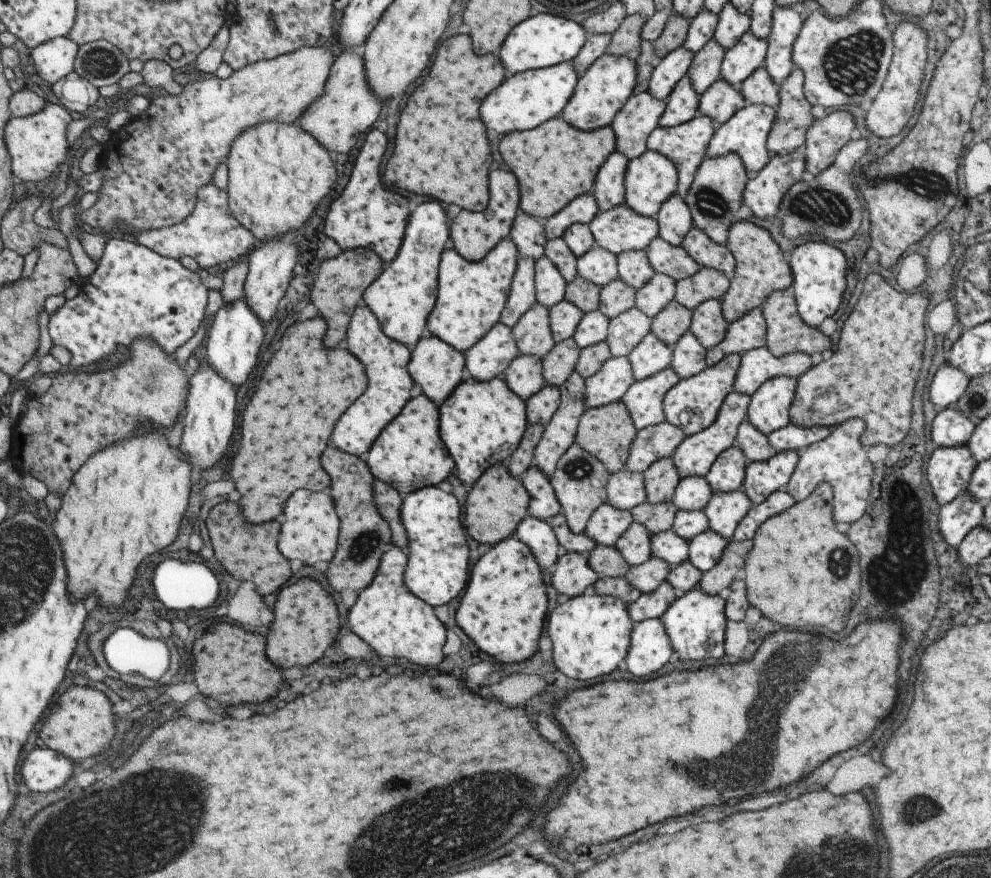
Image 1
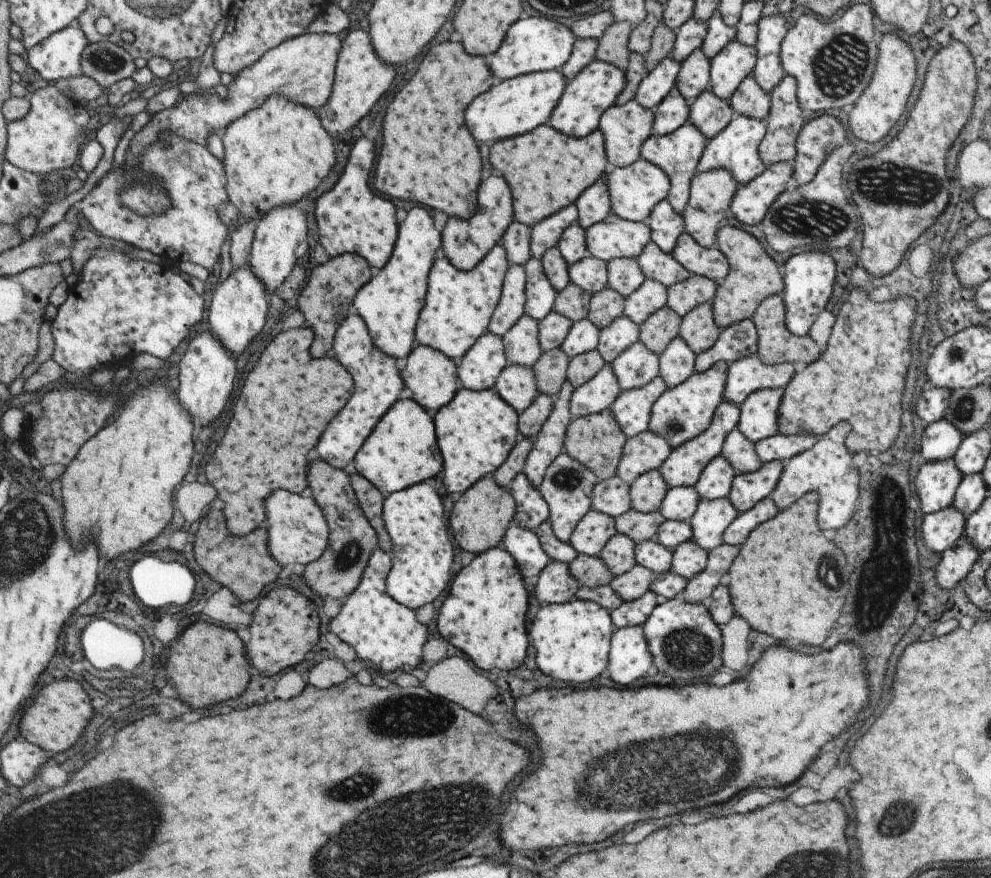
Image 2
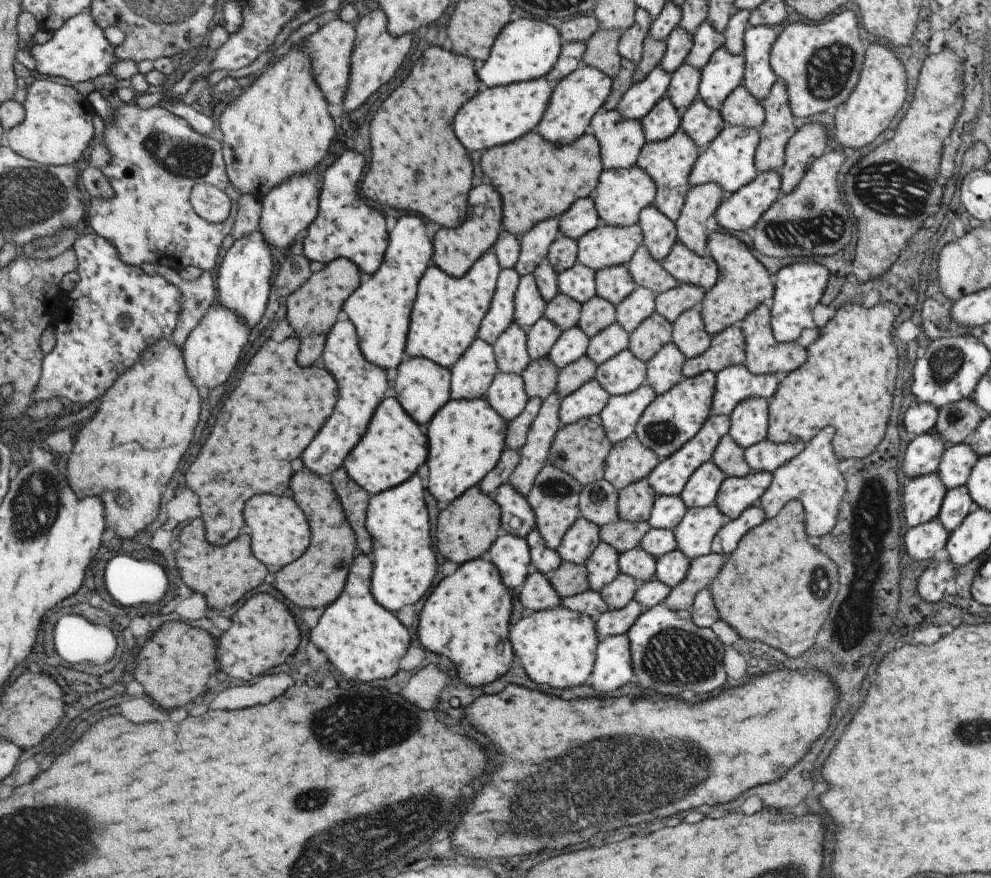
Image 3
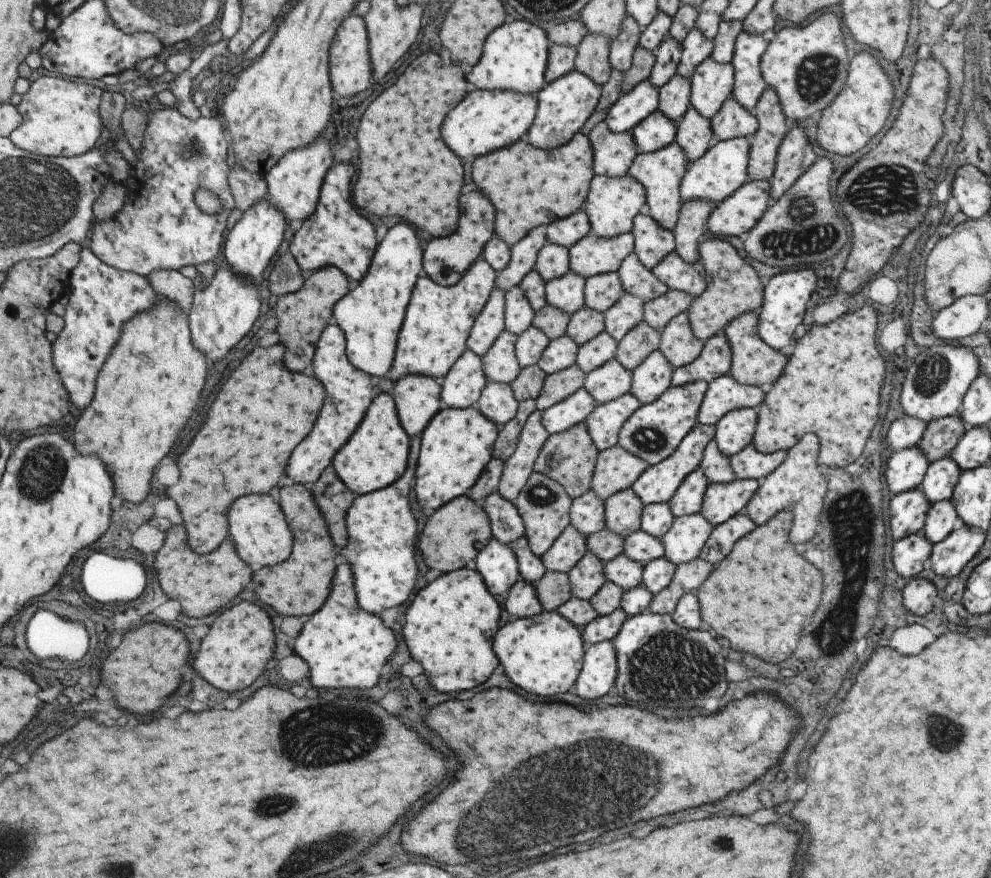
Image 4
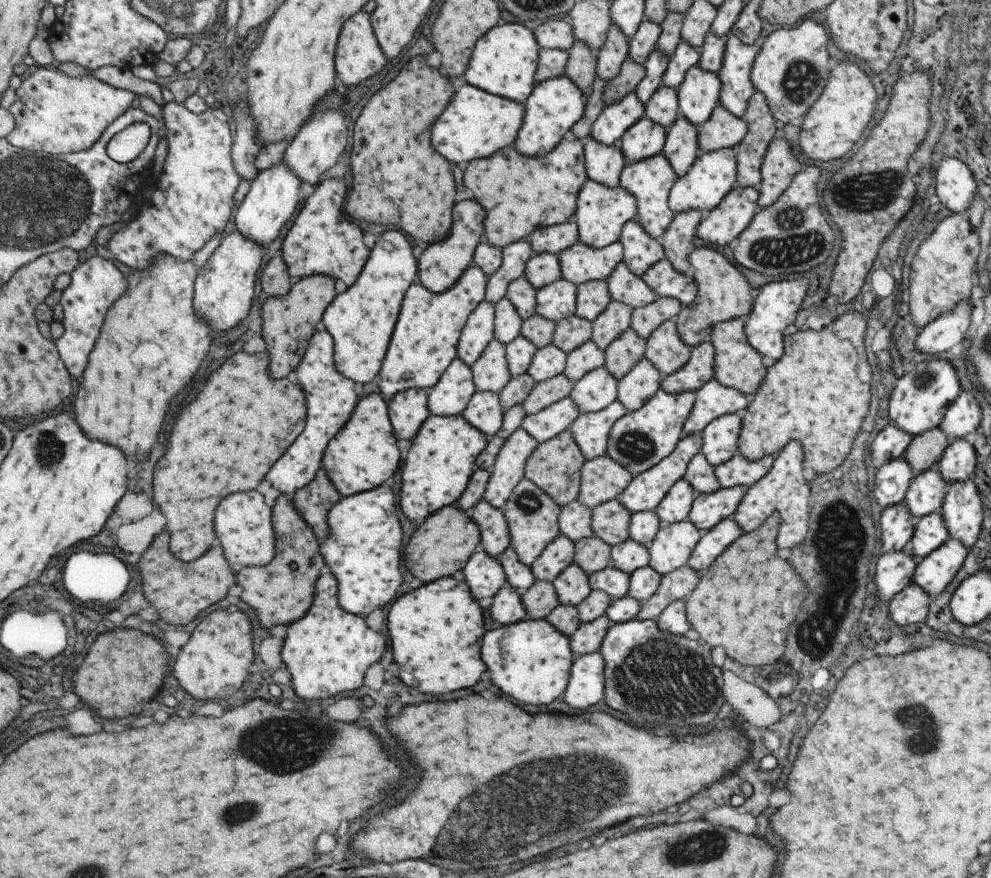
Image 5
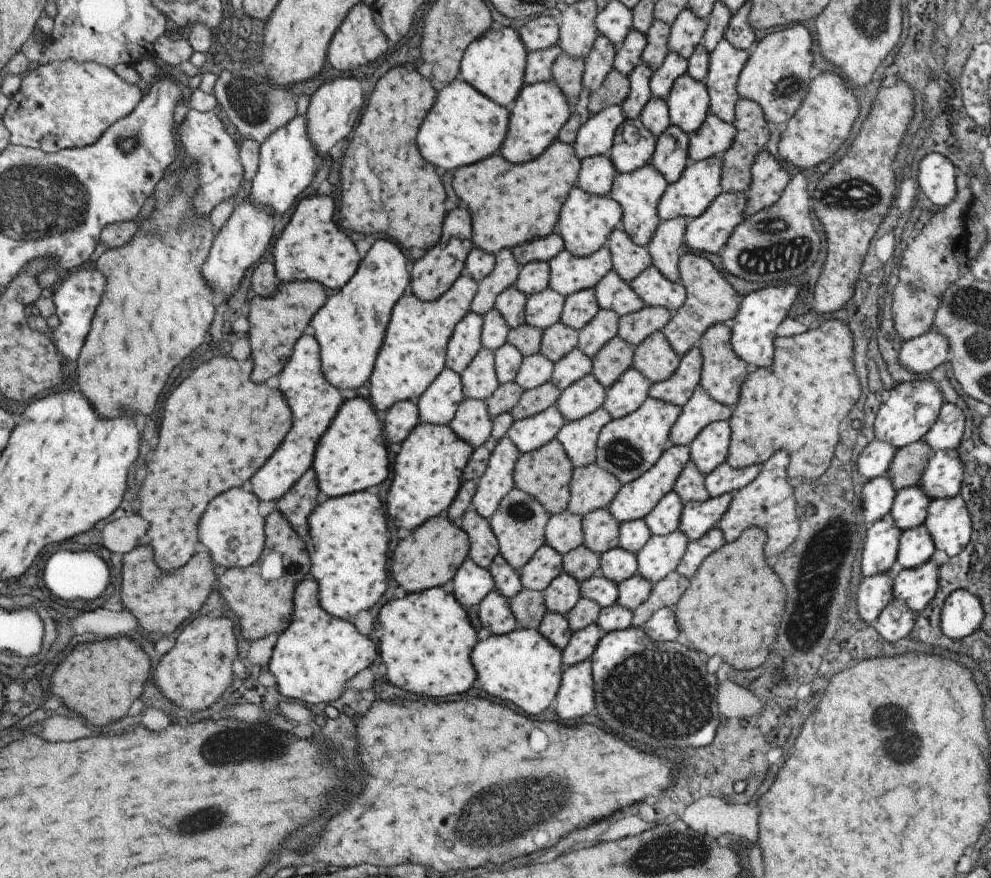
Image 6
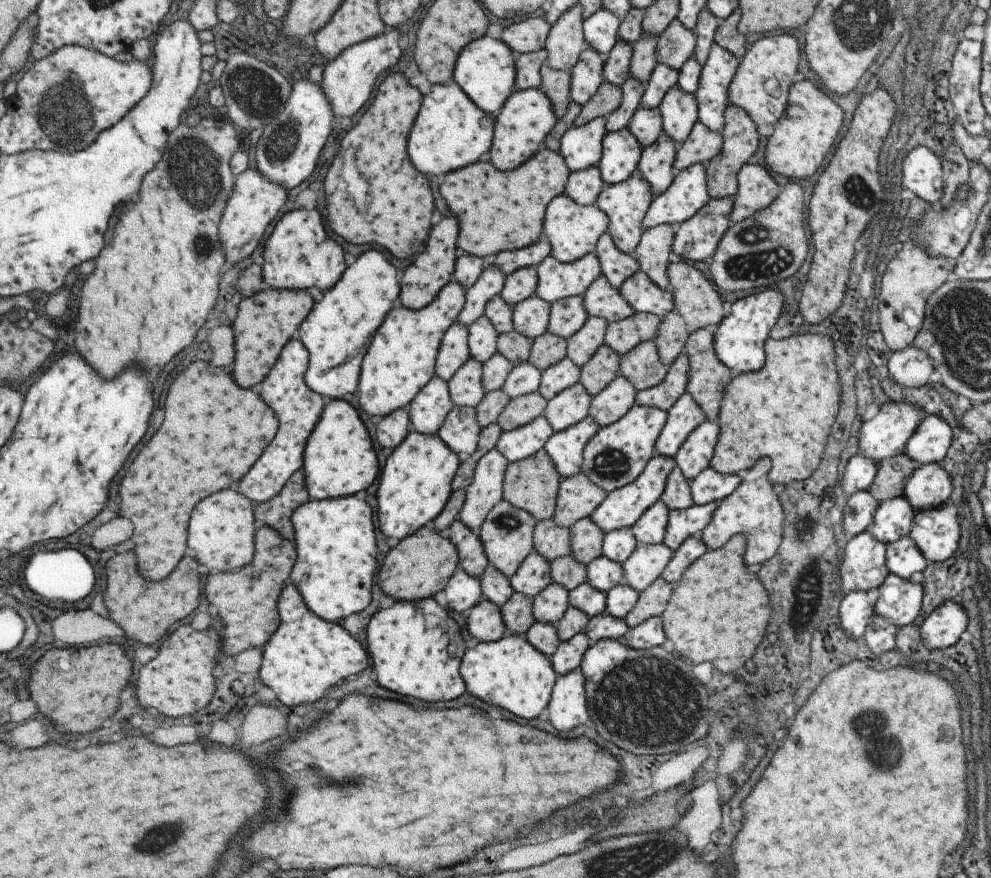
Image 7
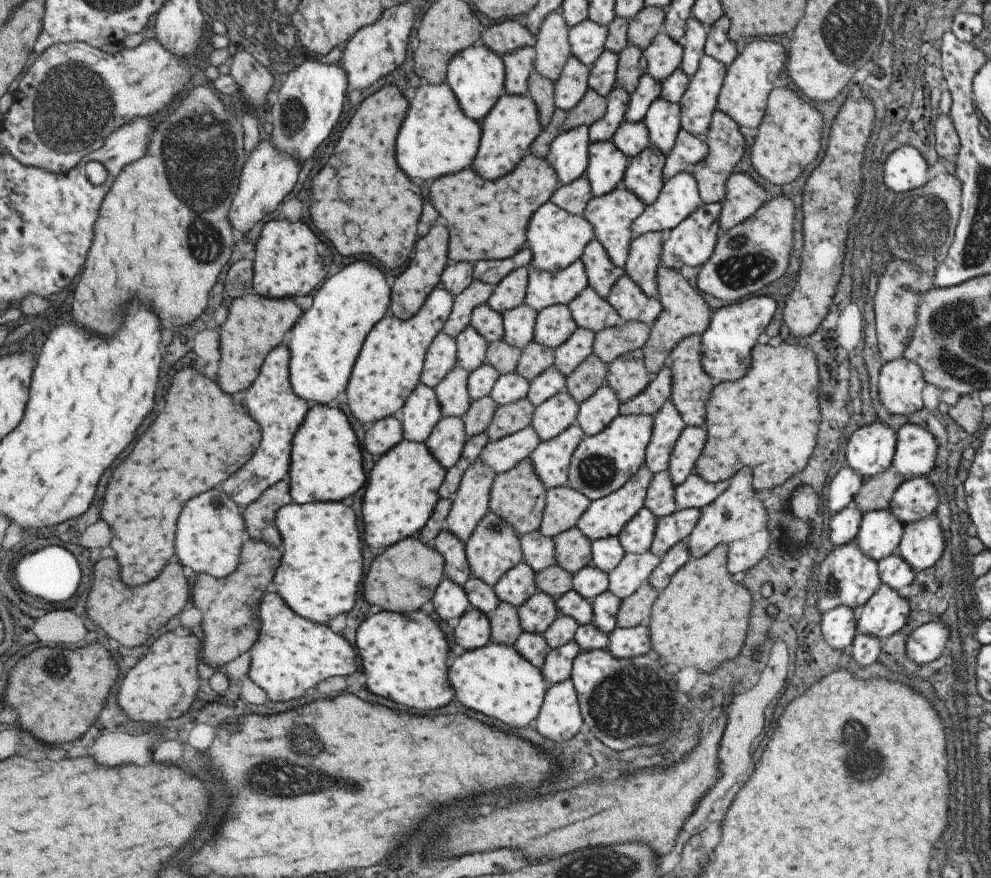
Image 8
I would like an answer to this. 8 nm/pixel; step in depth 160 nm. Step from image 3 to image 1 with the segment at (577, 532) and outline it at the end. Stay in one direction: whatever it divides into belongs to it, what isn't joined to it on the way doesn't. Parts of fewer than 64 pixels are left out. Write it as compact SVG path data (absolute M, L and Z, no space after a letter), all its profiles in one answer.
M603 503L590 516L583 533L597 545L613 547L631 523L630 509L618 509L609 503Z

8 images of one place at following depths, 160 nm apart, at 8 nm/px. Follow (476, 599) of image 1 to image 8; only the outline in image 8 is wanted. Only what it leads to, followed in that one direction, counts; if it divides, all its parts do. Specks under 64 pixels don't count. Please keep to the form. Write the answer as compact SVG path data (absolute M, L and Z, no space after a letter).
M379 611L359 624L355 646L360 656L359 667L366 676L365 686L373 694L415 710L435 710L454 698L445 663L449 646L434 615L420 611L407 614Z

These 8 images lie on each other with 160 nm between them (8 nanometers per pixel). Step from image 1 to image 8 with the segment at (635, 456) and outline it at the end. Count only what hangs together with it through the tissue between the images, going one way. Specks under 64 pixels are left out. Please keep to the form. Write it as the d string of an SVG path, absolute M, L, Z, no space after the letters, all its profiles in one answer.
M565 485L546 490L539 529L544 537L552 539L556 534L575 527L577 519L591 502L581 492Z

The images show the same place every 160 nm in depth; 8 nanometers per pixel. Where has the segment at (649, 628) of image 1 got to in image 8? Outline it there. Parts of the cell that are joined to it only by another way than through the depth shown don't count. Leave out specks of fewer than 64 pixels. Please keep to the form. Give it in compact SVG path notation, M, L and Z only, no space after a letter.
M569 678L549 684L535 717L535 730L549 740L569 740L583 724L576 692Z

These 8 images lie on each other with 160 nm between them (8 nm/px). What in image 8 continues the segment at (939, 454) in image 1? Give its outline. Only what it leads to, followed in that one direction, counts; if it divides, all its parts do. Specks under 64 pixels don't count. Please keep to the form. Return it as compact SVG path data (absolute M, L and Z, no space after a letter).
M855 539L835 547L817 570L816 594L813 594L813 597L817 599L820 614L837 605L845 605L852 609L859 605L863 606L882 583L877 572L876 560L865 556L865 553L857 546Z

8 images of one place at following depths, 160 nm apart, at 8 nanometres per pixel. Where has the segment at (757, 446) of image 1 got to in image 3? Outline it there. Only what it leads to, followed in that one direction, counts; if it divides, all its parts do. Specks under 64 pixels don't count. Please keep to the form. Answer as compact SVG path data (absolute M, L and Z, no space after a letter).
M728 434L719 439L709 461L716 464L726 477L742 477L751 472L744 459L744 449Z

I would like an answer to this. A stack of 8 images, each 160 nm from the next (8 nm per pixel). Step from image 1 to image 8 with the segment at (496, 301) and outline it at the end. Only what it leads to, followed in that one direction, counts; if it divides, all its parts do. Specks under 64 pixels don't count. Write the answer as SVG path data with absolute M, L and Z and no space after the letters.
M437 286L413 316L401 320L385 314L371 327L344 390L348 409L359 422L375 422L383 417L398 415L405 399L420 382L427 347L433 337L441 332L452 304L453 295Z

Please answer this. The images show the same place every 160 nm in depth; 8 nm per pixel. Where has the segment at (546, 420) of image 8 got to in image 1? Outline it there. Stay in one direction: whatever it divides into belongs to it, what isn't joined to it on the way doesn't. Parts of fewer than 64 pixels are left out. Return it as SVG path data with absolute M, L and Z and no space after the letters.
M647 333L626 357L634 380L640 381L670 366L672 347L661 342L653 333Z

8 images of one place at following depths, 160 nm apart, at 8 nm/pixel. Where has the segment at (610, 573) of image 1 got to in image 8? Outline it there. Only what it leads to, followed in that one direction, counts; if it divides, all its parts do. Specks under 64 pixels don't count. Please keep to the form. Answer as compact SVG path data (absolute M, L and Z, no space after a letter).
M499 601L492 612L487 614L490 622L489 642L513 646L522 633L516 608L505 601Z

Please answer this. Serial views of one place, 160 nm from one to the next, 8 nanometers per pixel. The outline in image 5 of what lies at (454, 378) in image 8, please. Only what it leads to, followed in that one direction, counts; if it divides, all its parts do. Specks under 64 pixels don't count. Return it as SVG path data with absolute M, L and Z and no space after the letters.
M491 339L479 358L470 364L472 381L476 391L498 393L511 378L505 358L505 345Z

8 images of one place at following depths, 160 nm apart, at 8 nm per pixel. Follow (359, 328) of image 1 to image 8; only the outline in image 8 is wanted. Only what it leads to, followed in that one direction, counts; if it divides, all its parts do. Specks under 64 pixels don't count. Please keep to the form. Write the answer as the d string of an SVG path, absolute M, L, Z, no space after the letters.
M287 345L274 348L245 400L249 412L253 412L253 418L265 428L265 440L257 450L257 456L253 456L253 460L245 464L237 476L231 476L225 482L225 492L229 492L229 496L233 496L233 500L241 507L248 507L259 500L266 490L281 482L288 474L291 441L309 410L307 401L297 396L290 385L289 362L290 350Z

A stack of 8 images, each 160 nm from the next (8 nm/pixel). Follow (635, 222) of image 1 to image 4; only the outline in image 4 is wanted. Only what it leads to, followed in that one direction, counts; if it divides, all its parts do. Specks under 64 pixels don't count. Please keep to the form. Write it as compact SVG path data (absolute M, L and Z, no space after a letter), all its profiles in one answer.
M589 232L568 248L569 271L583 278L616 272L621 261L634 249L631 232L600 237Z

